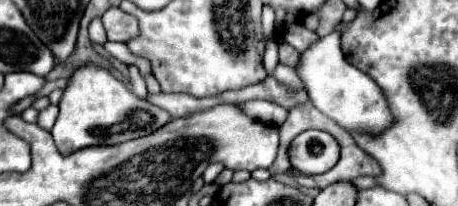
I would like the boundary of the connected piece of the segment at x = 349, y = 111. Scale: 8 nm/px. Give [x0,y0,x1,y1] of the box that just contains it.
[295,31,393,133]

